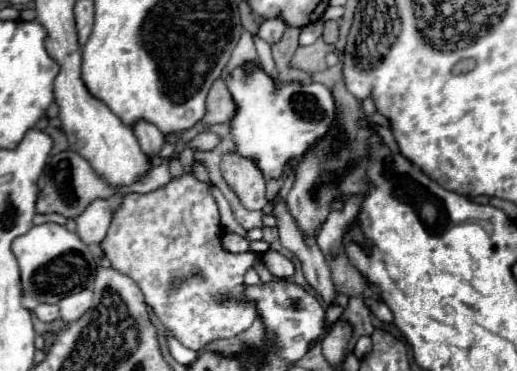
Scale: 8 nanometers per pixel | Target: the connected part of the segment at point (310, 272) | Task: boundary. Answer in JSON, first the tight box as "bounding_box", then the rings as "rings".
{"bounding_box":[273,195,337,305],"rings":[[[277,195],[273,199],[273,217],[277,219],[279,239],[281,239],[283,247],[289,249],[301,261],[307,283],[323,297],[325,303],[335,305],[337,289],[331,281],[331,269],[325,261],[325,255],[321,253],[315,237],[305,237],[297,229],[295,221],[287,209],[287,203],[281,199],[281,195]]]}

